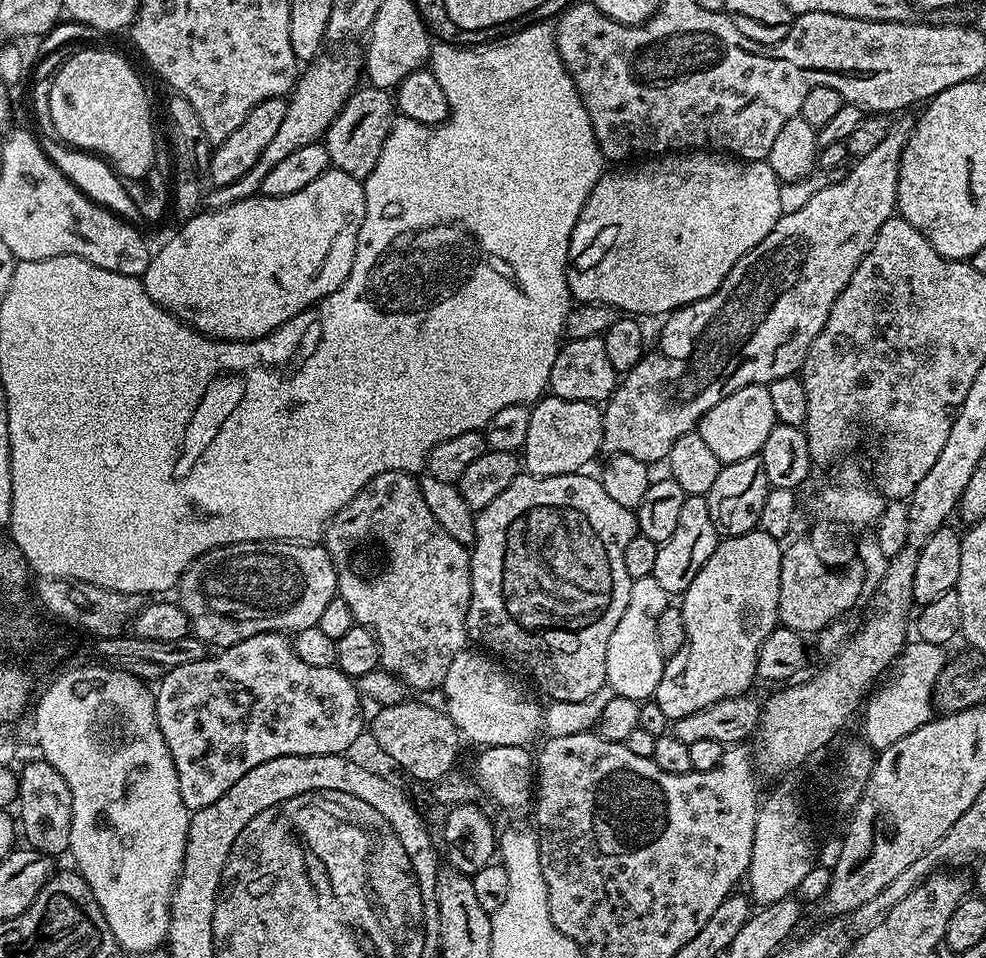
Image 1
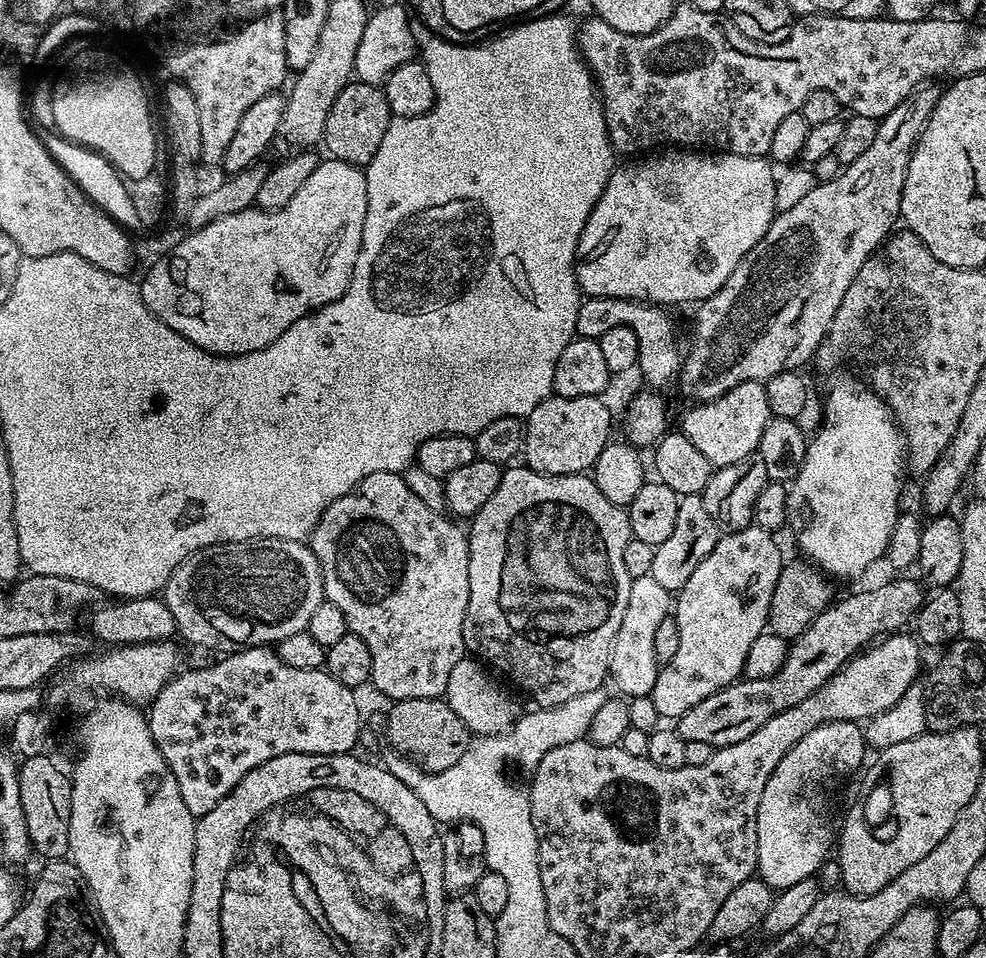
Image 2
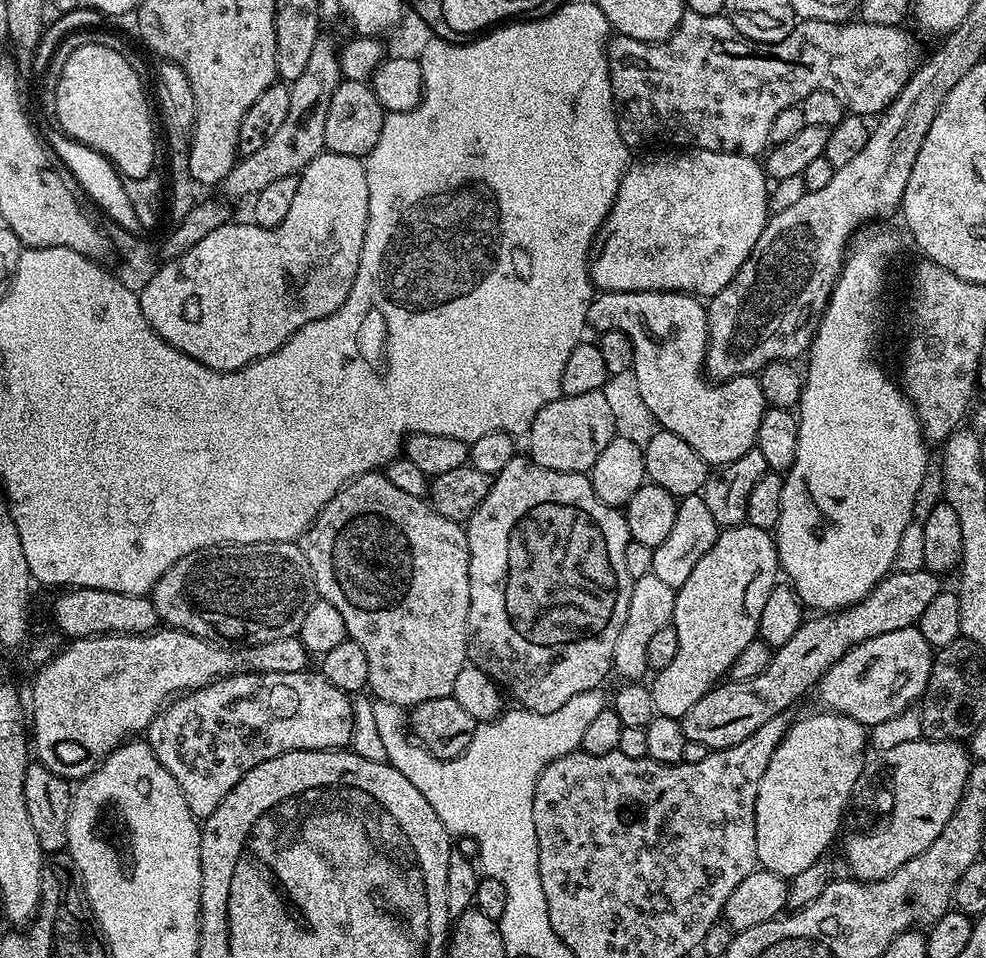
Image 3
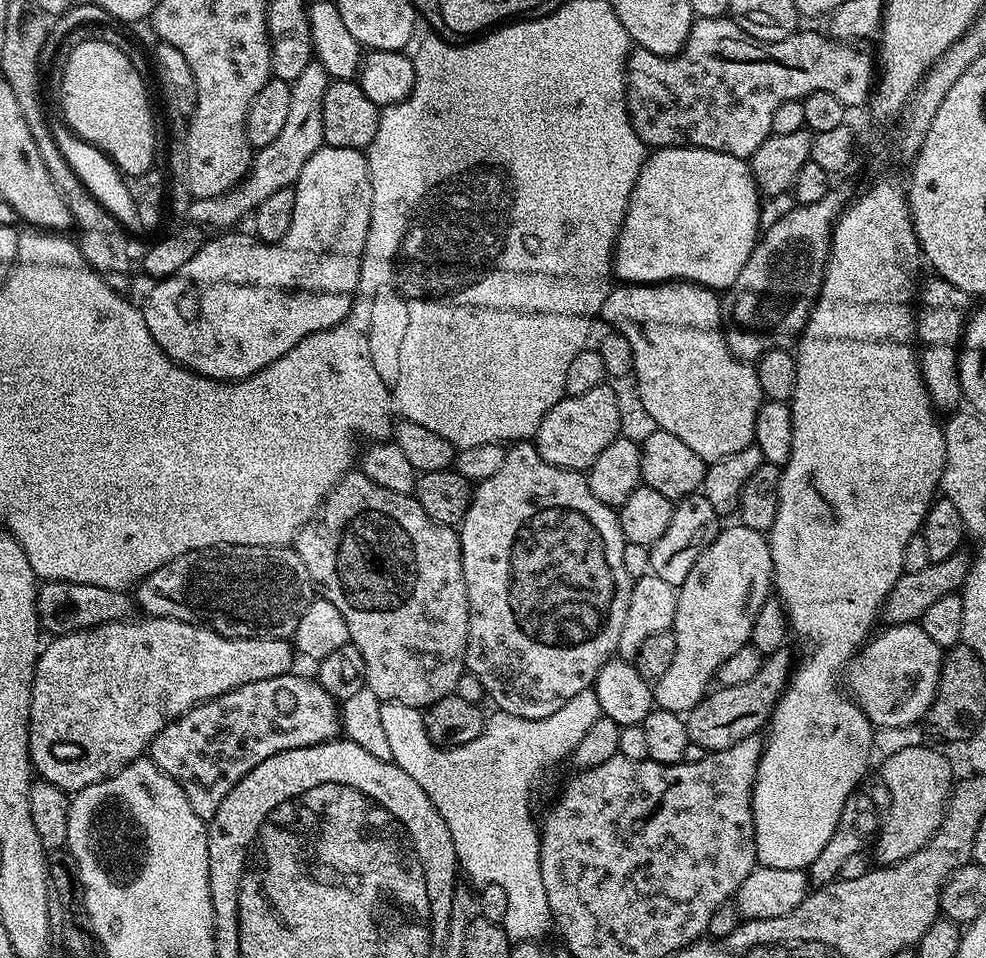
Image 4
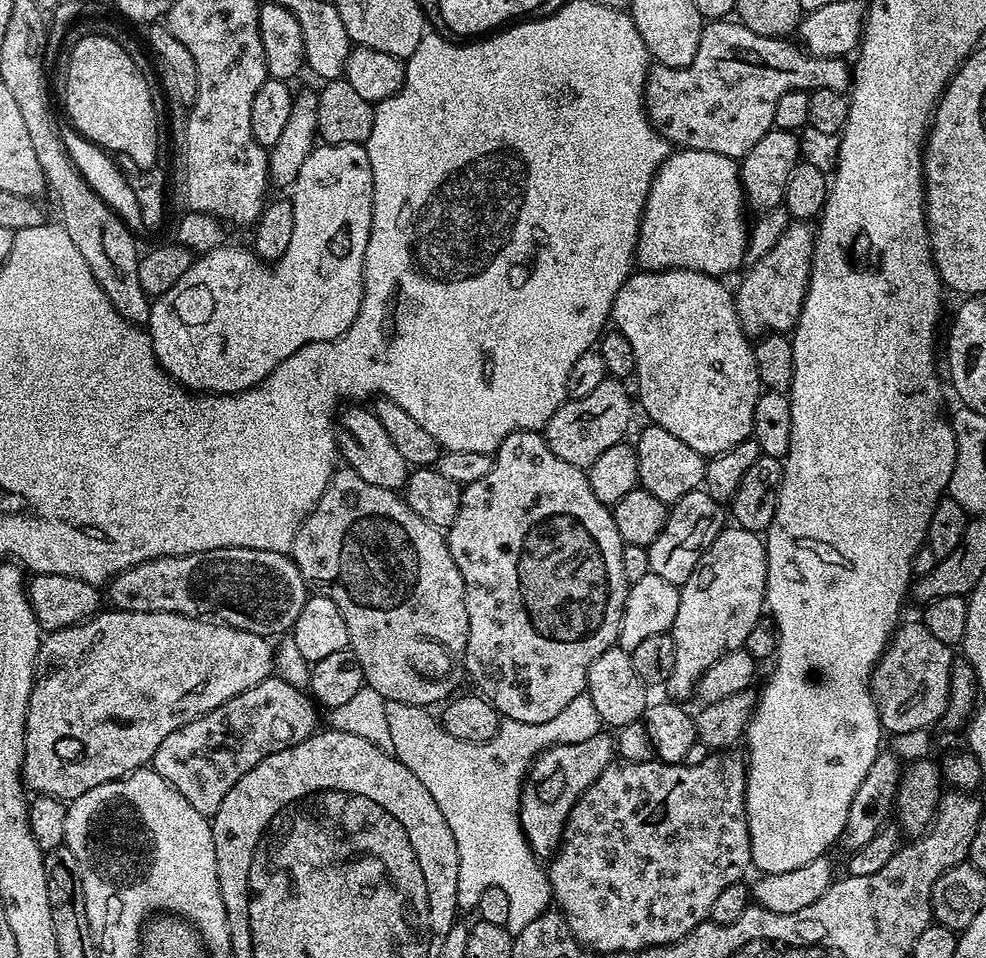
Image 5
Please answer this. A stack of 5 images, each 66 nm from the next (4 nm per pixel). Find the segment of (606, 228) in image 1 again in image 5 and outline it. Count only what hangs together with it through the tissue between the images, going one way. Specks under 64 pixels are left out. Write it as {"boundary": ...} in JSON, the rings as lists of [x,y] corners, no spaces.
{"boundary":[[[681,148],[679,150],[669,151],[668,156],[660,163],[659,170],[656,171],[656,177],[652,180],[652,185],[648,191],[648,197],[644,203],[644,213],[640,219],[640,233],[636,239],[635,263],[641,269],[649,272],[661,272],[667,268],[681,268],[682,270],[698,270],[707,276],[717,278],[727,277],[727,272],[732,272],[740,263],[745,263],[745,252],[748,246],[749,225],[744,225],[744,212],[746,205],[744,202],[744,188],[740,185],[740,170],[737,161],[731,160],[729,156],[722,154],[710,154],[706,150],[690,150]]]}

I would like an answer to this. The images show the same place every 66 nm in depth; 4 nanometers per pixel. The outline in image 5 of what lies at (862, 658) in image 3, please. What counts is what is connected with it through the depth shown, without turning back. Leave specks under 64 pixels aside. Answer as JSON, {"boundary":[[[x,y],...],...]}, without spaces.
{"boundary":[[[922,622],[916,624],[901,623],[888,641],[880,660],[872,672],[872,696],[876,700],[876,709],[880,715],[880,727],[888,734],[906,734],[910,730],[931,729],[932,724],[939,725],[947,709],[951,688],[951,670],[954,663],[953,649],[938,642]]]}

